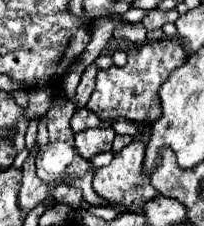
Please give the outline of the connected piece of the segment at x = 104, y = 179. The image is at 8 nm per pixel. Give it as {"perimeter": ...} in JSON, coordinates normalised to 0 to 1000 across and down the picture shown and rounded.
{"perimeter":[[[652,615],[623,650],[574,668],[554,686],[554,712],[525,739],[466,748],[456,783],[456,836],[485,872],[525,881],[534,898],[583,898],[613,907],[623,925],[642,916],[691,916],[730,881],[770,872],[775,845],[735,814],[735,783],[691,774],[701,765],[701,704],[711,704],[711,633],[681,615]]]}

